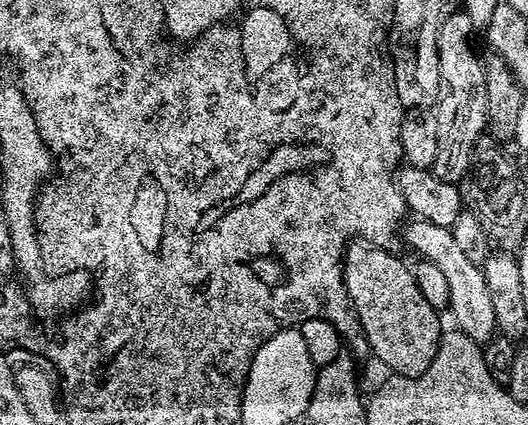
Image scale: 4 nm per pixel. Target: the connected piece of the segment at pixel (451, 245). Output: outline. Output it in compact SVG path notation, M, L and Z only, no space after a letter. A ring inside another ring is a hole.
M421 219L410 221L403 226L402 237L408 240L410 248L420 249L419 256L423 260L434 263L434 267L439 267L442 270L442 276L450 287L448 309L450 314L452 313L453 319L456 320L453 321L455 328L466 334L470 339L474 339L477 343L491 341L497 332L496 316L490 300L490 291L486 288L483 268L470 263L469 258L465 256L465 252L461 250L457 240L454 239L451 228Z

